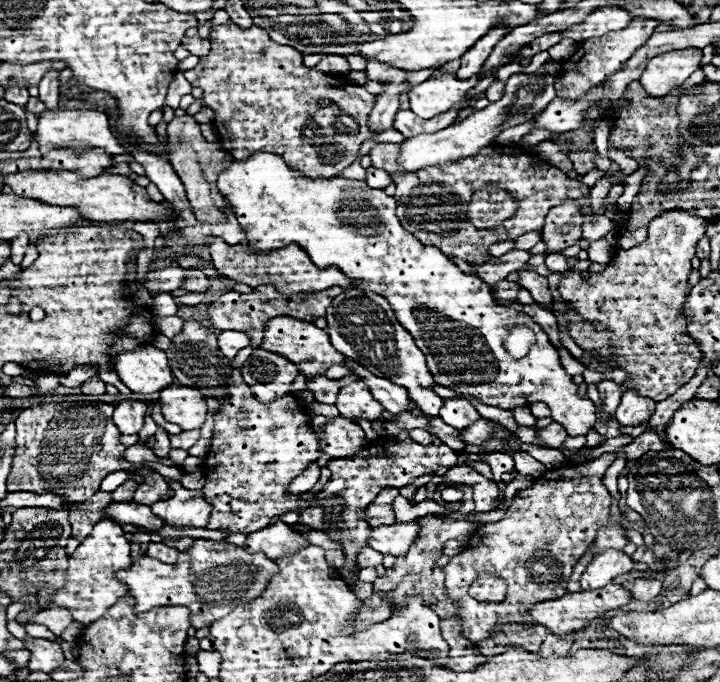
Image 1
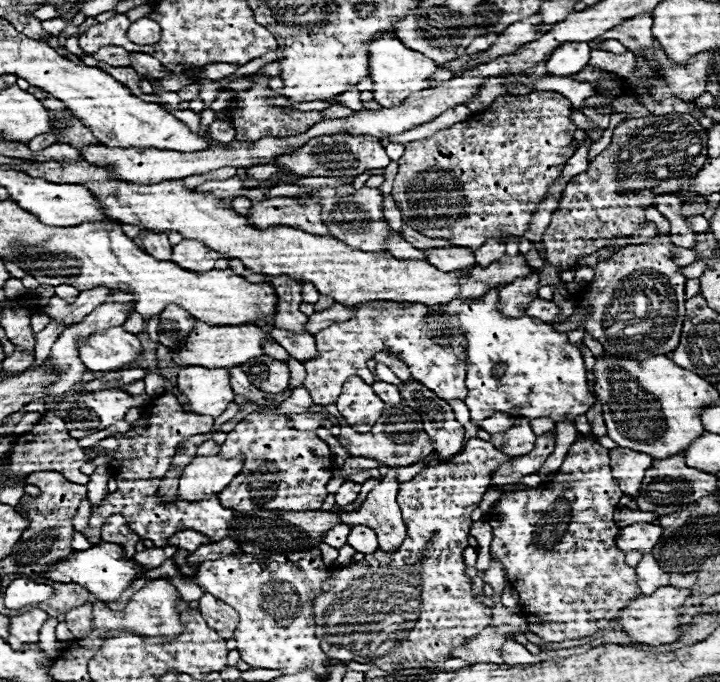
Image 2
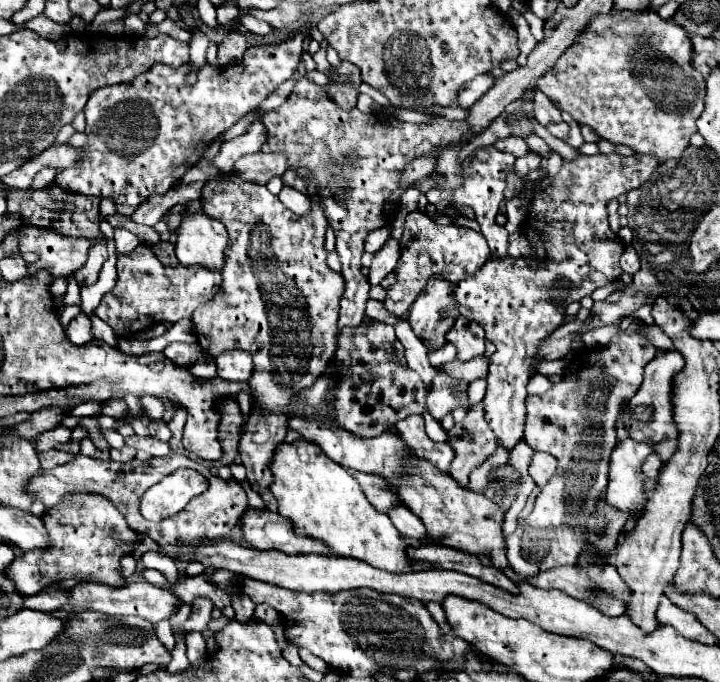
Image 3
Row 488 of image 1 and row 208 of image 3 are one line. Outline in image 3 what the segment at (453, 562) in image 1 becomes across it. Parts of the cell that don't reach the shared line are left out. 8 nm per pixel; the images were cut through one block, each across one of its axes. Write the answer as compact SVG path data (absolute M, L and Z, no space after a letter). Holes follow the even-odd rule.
M635 153L627 157L612 154L596 154L596 156L578 156L572 162L564 162L556 176L544 176L538 180L530 180L528 176L520 176L514 168L512 172L524 182L534 186L532 204L526 206L526 224L520 226L520 232L528 236L532 256L528 258L502 258L486 262L472 278L464 278L452 284L452 296L458 304L462 316L476 320L484 330L486 338L496 344L496 352L490 356L488 366L488 388L484 396L484 418L492 426L496 434L496 442L504 450L512 450L524 436L524 416L526 416L526 384L532 376L534 354L540 348L540 342L552 334L564 320L564 310L570 302L580 302L584 296L590 296L596 288L606 286L612 278L620 276L620 256L624 245L618 240L616 233L610 230L608 223L607 203L618 198L646 182L658 168L659 162L652 155Z

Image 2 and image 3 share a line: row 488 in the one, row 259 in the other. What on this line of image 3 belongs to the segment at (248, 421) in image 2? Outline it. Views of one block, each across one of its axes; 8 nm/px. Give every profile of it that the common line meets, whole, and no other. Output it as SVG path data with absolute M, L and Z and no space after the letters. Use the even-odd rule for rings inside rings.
M220 174L208 180L202 188L202 210L224 222L228 230L228 250L224 250L224 270L222 270L222 286L214 294L208 306L200 306L192 316L196 326L196 338L202 350L210 356L224 350L248 350L254 358L254 376L250 378L250 386L254 390L254 400L260 404L246 424L246 434L240 438L240 458L248 470L248 482L256 492L264 490L272 482L272 454L276 446L286 436L286 416L282 408L290 404L290 400L306 386L312 386L314 380L324 372L328 360L336 350L336 322L340 296L344 292L344 278L340 272L332 272L326 266L326 250L324 250L324 234L328 222L324 218L322 206L314 200L312 210L304 216L292 214L278 196L270 194L266 186L258 186L254 182L246 182L236 174Z

